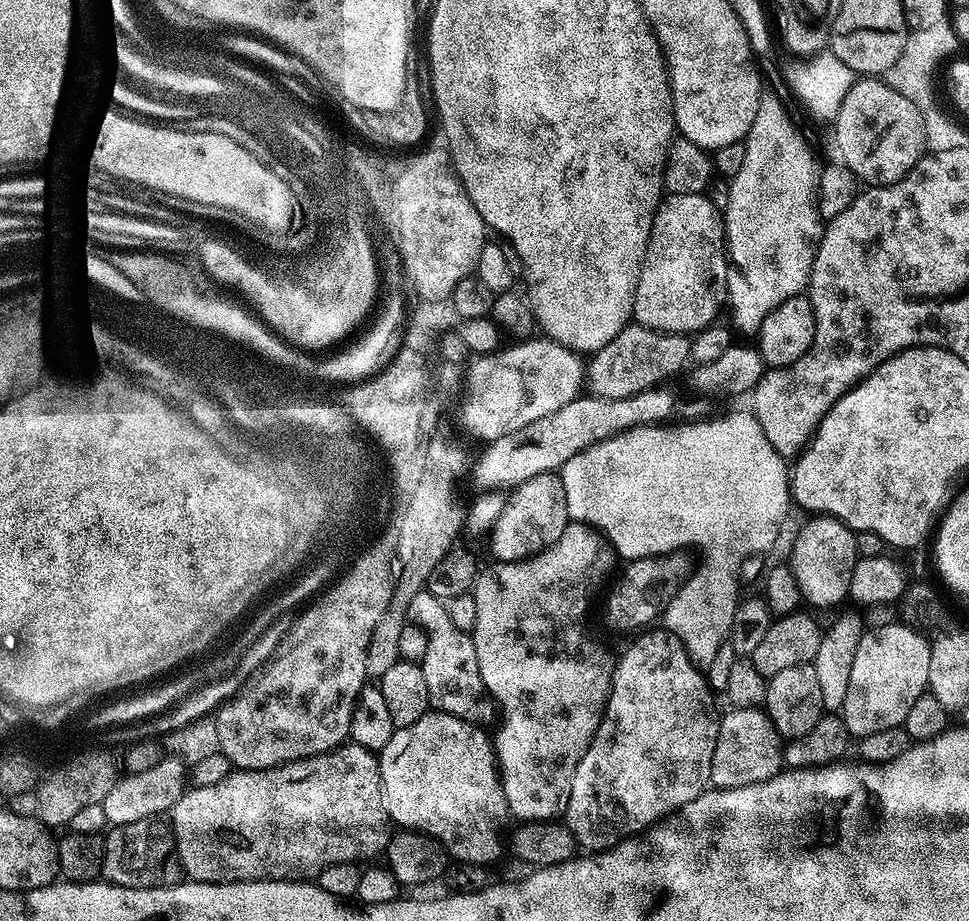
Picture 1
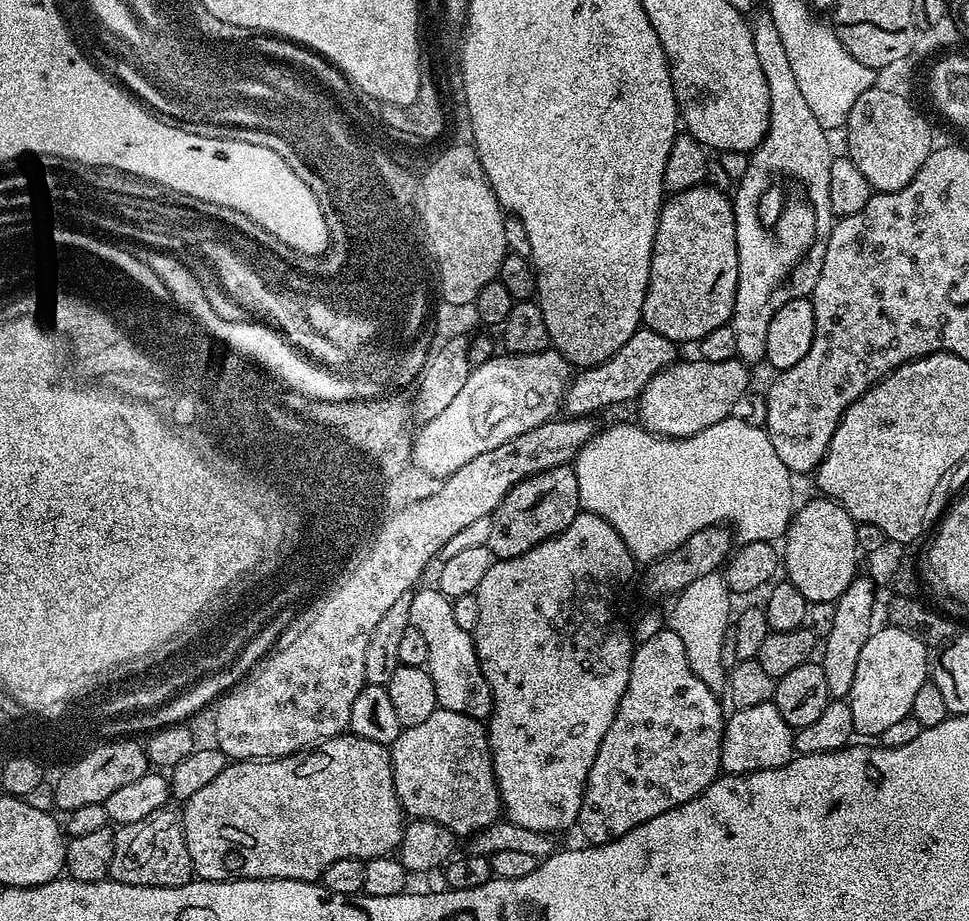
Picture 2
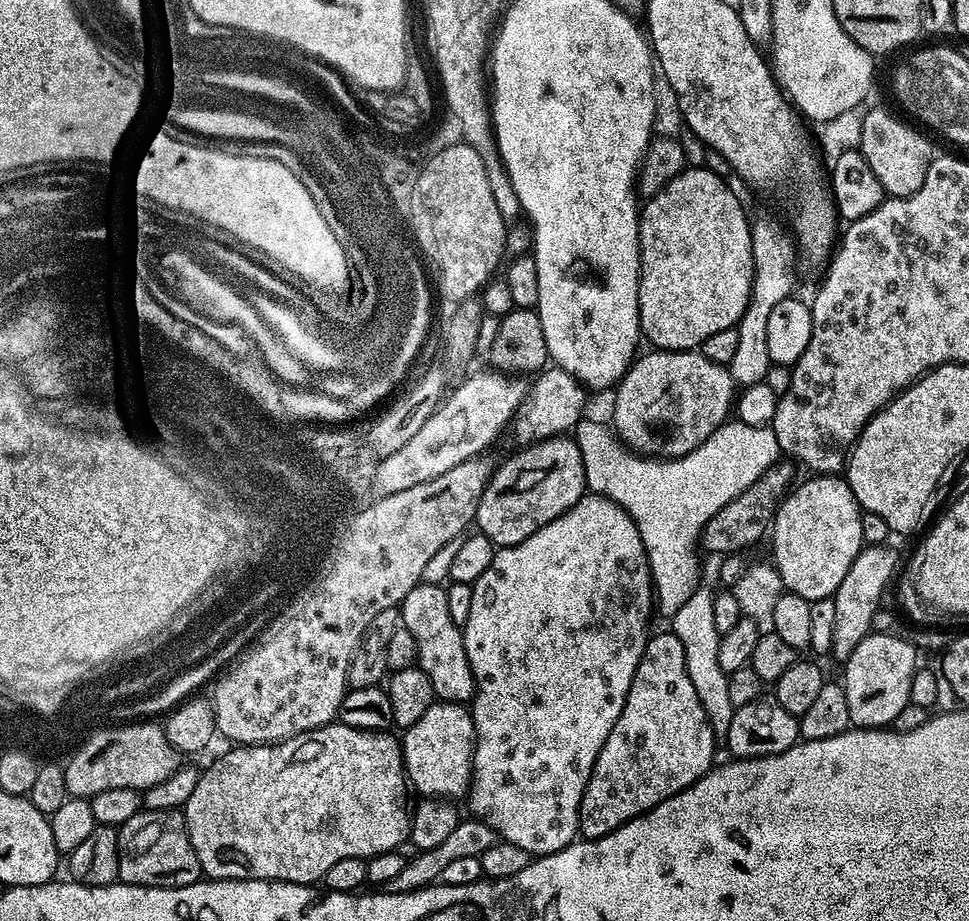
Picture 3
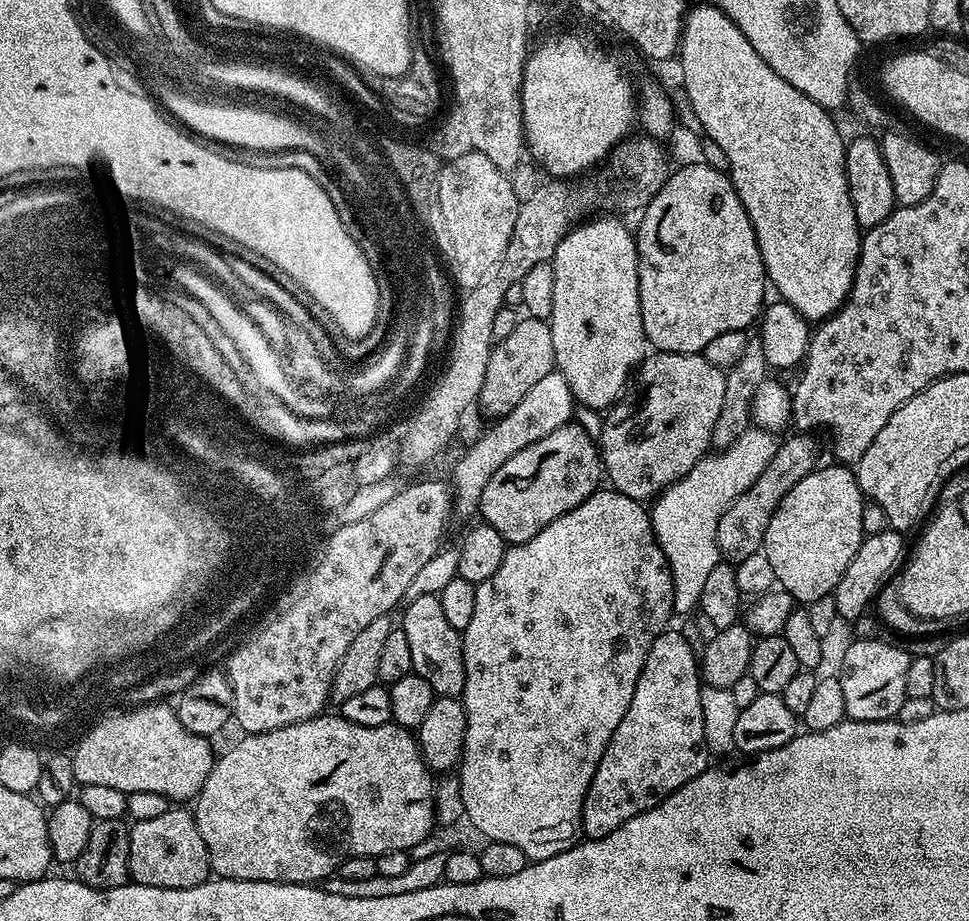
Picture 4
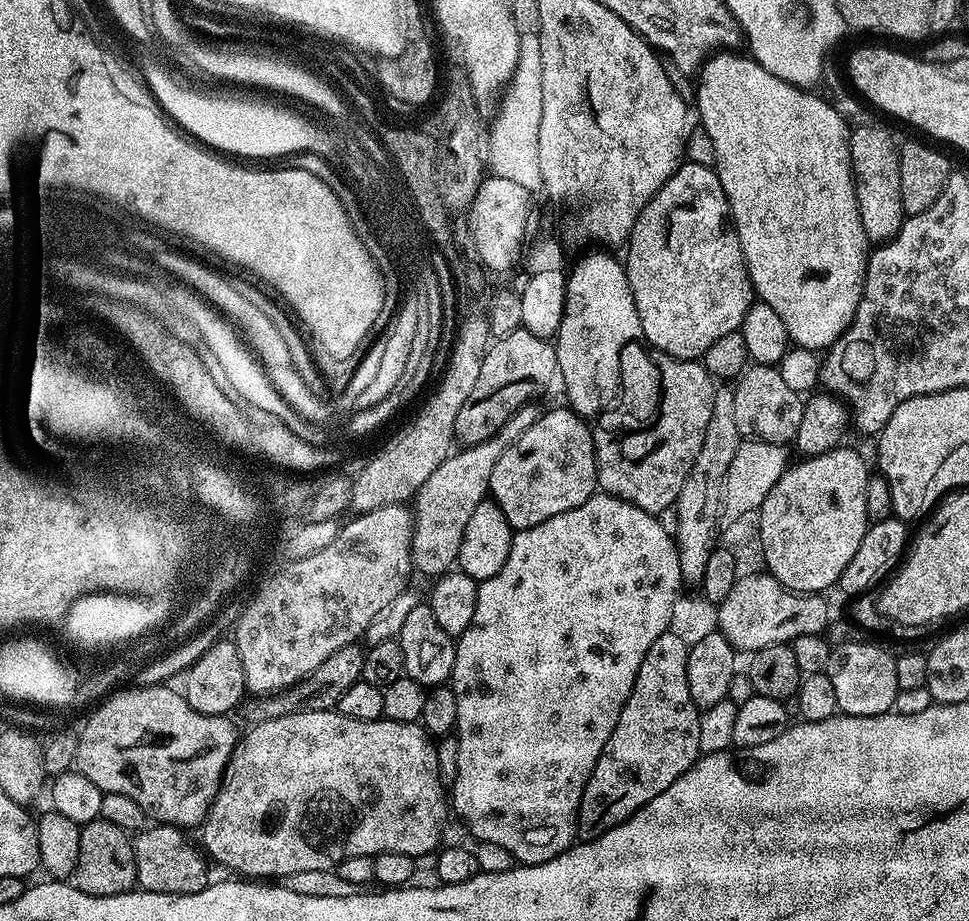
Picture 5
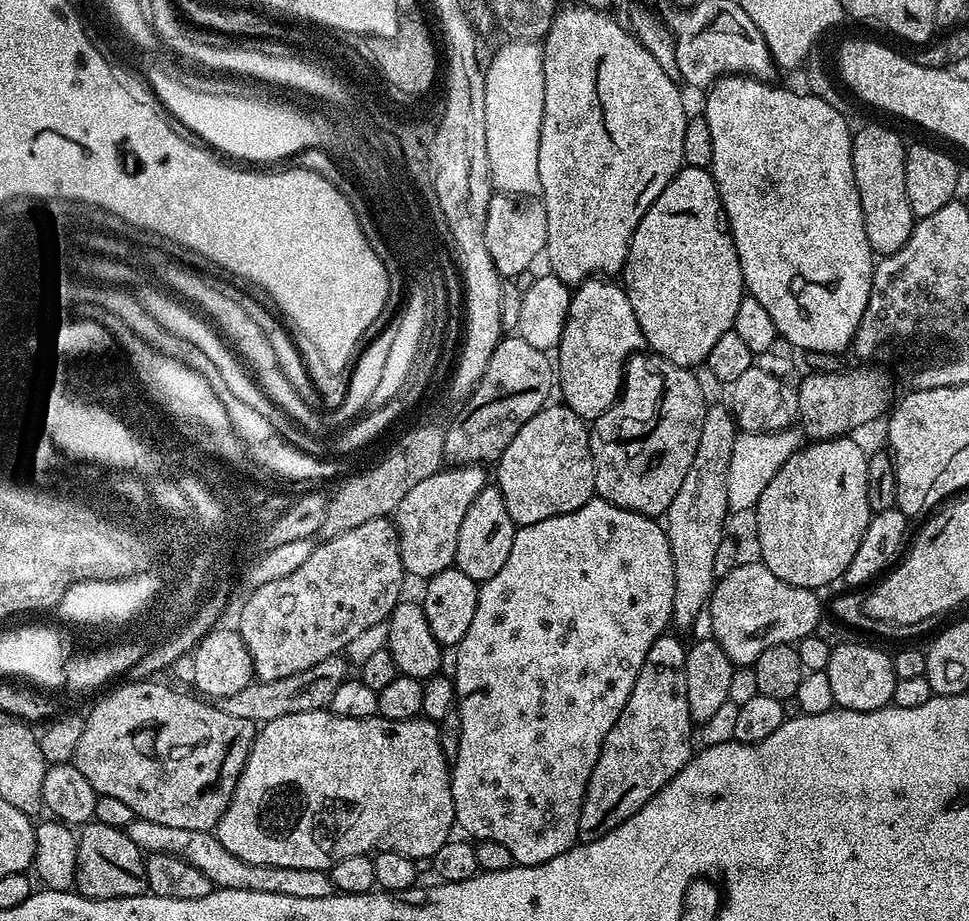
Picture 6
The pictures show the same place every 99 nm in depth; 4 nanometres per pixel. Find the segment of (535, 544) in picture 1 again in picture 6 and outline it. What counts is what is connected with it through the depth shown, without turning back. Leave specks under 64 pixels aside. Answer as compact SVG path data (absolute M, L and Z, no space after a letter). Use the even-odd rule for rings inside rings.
M549 403L514 438L510 438L510 446L495 461L495 487L500 489L502 502L506 502L506 510L510 510L510 518L517 524L533 524L542 522L546 518L554 518L558 514L570 514L581 508L586 501L593 499L596 491L594 482L594 458L590 454L588 441L589 425L574 410L570 410L563 403Z

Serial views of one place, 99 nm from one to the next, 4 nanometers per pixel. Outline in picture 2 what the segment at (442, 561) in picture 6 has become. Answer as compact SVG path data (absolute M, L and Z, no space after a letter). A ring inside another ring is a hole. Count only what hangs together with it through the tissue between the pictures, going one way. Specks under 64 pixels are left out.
M647 326L637 328L634 334L630 334L630 342L626 342L626 346L606 358L606 362L595 364L593 368L581 368L571 377L568 389L564 391L563 411L566 410L568 416L595 417L596 412L603 408L624 404L627 400L635 401L640 391L650 382L650 378L654 378L654 374L677 363L676 351L677 345L662 334Z

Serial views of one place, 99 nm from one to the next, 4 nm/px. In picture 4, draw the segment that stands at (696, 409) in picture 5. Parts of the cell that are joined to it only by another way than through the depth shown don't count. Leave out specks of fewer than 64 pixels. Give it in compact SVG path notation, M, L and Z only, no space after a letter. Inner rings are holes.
M660 352L645 355L630 391L603 417L604 429L598 437L598 447L607 483L609 480L615 491L641 502L651 501L671 484L680 483L690 470L694 470L697 462L709 455L713 447L714 422L718 422L725 398L725 369L710 366L702 354Z

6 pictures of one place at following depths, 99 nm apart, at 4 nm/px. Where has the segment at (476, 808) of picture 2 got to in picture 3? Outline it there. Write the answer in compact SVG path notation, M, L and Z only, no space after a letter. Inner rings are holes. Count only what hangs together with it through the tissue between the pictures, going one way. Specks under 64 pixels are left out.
M434 702L414 726L403 729L402 747L404 750L404 775L408 783L416 788L424 798L459 801L459 796L467 797L472 786L472 763L476 750L476 731L472 721L472 713L465 705Z

